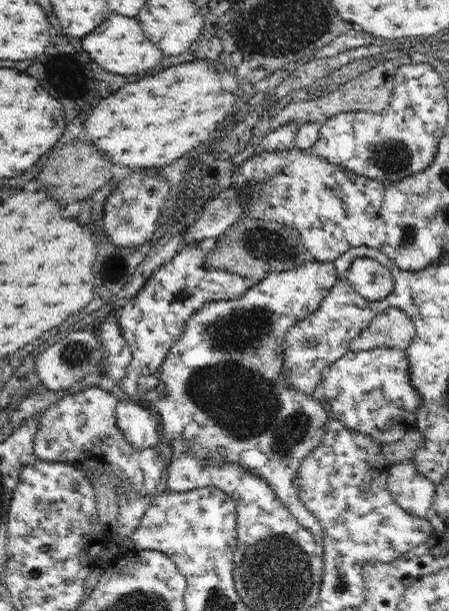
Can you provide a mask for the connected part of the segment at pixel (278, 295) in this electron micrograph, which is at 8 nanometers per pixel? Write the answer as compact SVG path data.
M313 260L285 271L270 271L263 279L251 282L248 290L237 299L204 303L191 315L179 339L168 349L160 367L162 394L154 401L161 415L164 439L171 447L178 439L186 443L198 461L206 461L208 465L221 465L223 461L236 463L245 471L264 477L290 515L311 531L318 543L322 543L323 525L302 503L295 477L301 462L323 441L327 421L333 417L327 400L316 399L313 394L285 382L285 356L281 343L293 325L319 309L337 282L334 262Z

